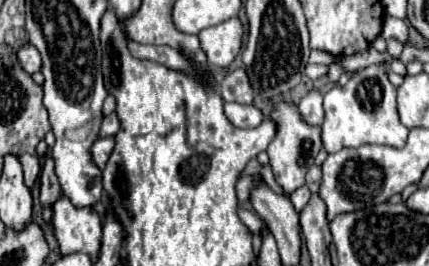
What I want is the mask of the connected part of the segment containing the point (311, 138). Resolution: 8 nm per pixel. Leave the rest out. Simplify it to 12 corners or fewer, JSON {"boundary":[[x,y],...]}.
{"boundary":[[297,105],[271,113],[277,135],[267,147],[275,181],[289,197],[321,151],[321,129]]}

